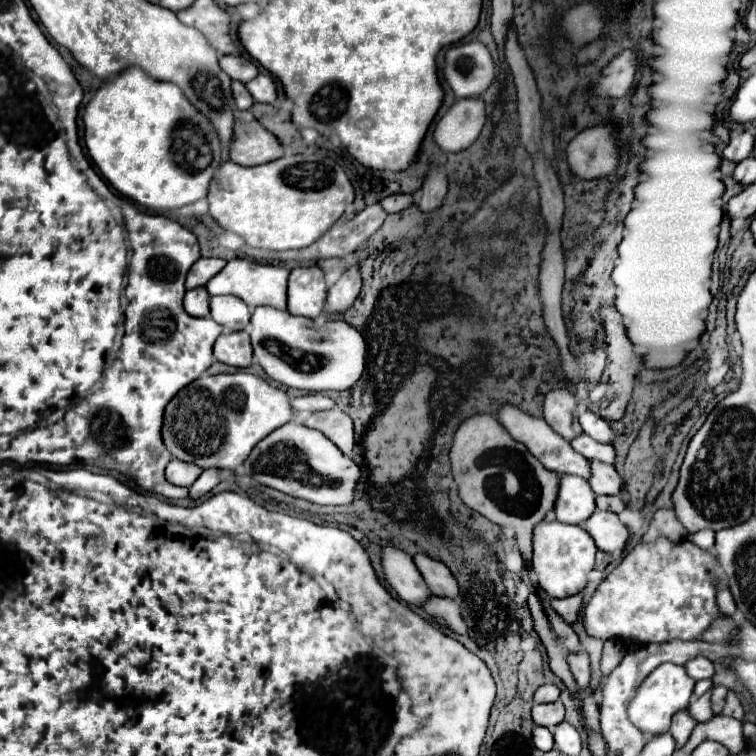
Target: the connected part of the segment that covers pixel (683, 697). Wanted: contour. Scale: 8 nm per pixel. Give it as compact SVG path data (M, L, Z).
M660 664L642 682L642 686L638 688L638 694L636 694L636 698L632 700L632 704L628 708L628 718L632 720L634 726L638 726L648 736L666 732L666 730L670 730L672 714L676 714L678 710L684 710L688 706L692 690L694 690L694 680L688 678L684 666L678 666L678 664Z

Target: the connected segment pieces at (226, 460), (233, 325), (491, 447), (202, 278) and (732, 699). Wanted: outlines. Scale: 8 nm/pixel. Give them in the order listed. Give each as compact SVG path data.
M204 374L168 402L162 422L162 440L176 460L196 464L202 470L234 470L248 458L262 438L284 426L290 416L292 408L286 392L254 374Z
M212 296L210 298L212 318L224 326L226 332L244 330L250 322L250 310L236 296Z
M474 414L458 426L450 448L450 464L462 502L490 522L514 528L520 554L530 564L532 530L554 508L560 484L558 474L546 470L526 446L510 438L492 414Z
M200 258L188 272L186 278L186 288L198 288L198 286L206 286L206 282L216 276L222 268L226 266L226 260L222 258Z
M730 692L730 694L728 694L728 698L726 698L726 708L724 708L722 714L734 716L734 718L738 718L738 720L744 718L744 708L742 708L742 704L740 704L736 692Z

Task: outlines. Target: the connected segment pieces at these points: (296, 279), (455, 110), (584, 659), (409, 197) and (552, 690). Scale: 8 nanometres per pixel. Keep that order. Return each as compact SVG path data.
M318 266L292 270L288 282L288 312L312 320L318 318L324 308L326 292L324 272Z
M462 98L440 118L434 128L434 140L444 152L460 152L470 148L486 122L486 102L478 98Z
M586 652L570 654L568 662L570 662L570 670L572 670L578 686L588 688L590 686L590 660L588 660L588 654Z
M396 194L396 196L388 196L386 200L380 202L384 210L388 212L402 212L406 208L410 208L414 204L414 194Z
M544 684L534 694L536 704L540 704L540 702L556 702L558 698L560 698L560 688L554 686L554 684Z

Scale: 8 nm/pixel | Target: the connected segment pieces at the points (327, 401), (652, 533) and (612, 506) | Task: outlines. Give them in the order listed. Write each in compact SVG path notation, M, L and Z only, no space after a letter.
M304 394L304 396L298 396L292 400L292 406L296 410L308 410L308 412L314 412L314 410L328 410L328 408L334 408L336 402L328 396L322 396L322 394Z
M660 508L656 510L648 532L642 536L642 540L656 540L658 536L666 536L670 540L682 540L688 536L684 526L680 526L680 520L676 518L676 512L672 508Z
M596 496L596 508L620 514L626 508L626 504L622 502L620 496Z

